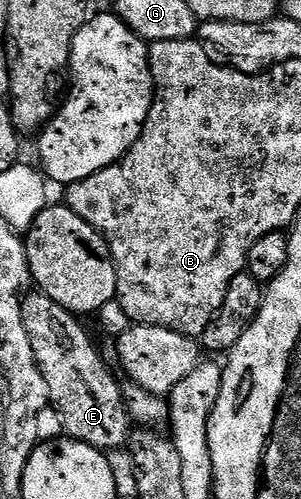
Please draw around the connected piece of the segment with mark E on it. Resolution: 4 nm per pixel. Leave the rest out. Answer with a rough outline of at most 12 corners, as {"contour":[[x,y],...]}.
{"contour":[[22,299],[32,356],[65,433],[121,450],[124,390],[79,319]]}

